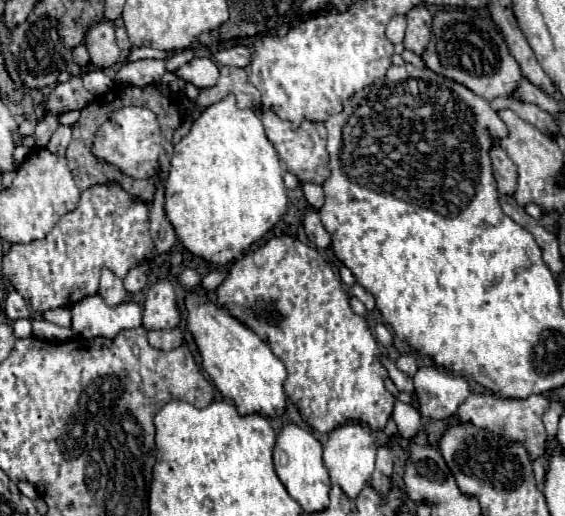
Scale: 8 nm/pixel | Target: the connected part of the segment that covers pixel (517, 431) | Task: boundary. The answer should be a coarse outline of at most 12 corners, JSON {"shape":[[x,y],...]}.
{"shape":[[471,393],[459,421],[521,441],[531,459],[545,453],[541,421],[549,401]]}

